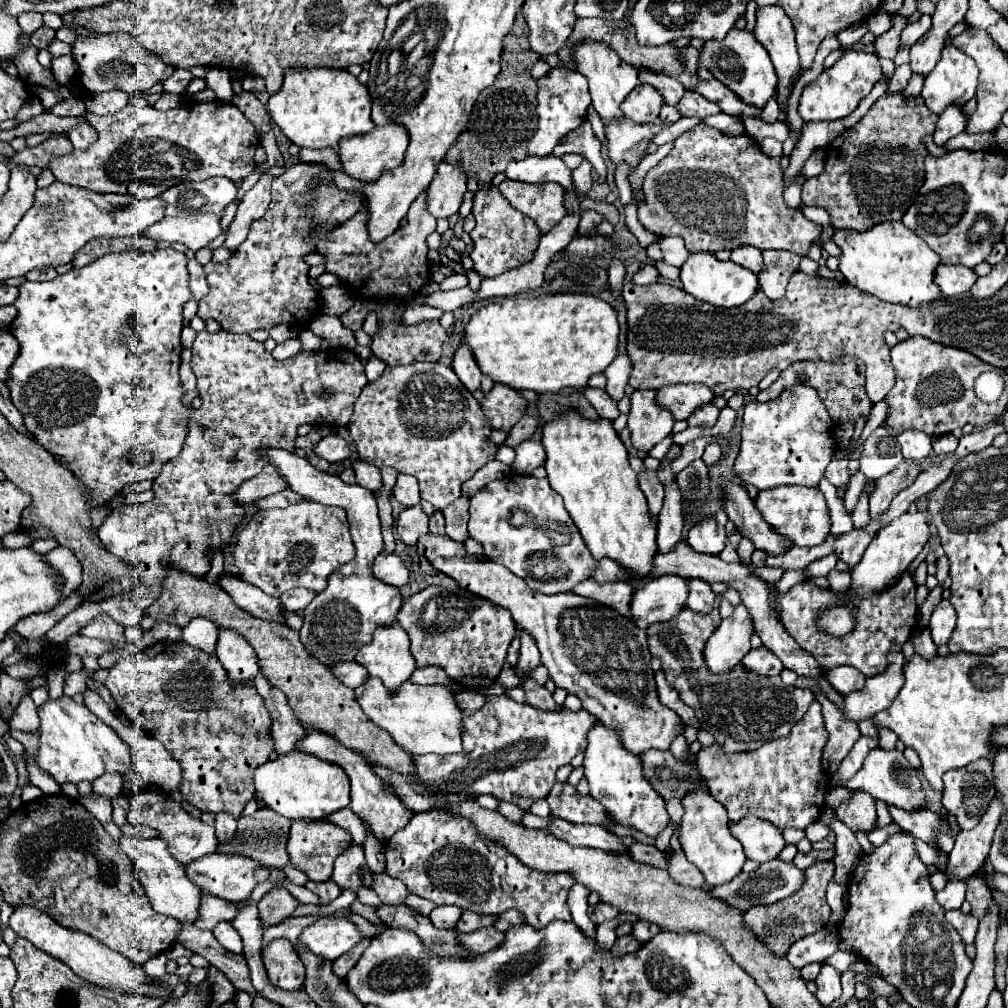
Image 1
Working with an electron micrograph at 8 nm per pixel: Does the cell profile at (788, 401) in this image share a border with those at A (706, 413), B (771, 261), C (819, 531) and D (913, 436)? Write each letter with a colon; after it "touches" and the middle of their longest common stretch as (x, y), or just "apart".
A: apart
B: apart
C: touches (788, 484)
D: apart

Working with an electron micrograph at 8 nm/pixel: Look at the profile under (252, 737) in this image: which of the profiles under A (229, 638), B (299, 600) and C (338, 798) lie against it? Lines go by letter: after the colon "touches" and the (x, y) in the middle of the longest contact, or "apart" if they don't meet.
A: touches (227, 674)
B: apart
C: touches (253, 771)

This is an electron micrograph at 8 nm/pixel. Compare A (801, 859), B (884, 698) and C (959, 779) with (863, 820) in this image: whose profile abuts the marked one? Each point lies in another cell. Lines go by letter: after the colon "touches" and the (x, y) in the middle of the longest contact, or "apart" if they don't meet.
A: apart
B: apart
C: apart

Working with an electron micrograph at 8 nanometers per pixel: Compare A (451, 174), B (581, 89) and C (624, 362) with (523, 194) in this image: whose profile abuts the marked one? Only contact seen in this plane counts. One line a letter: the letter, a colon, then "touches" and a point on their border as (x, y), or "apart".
A: apart
B: apart
C: apart

